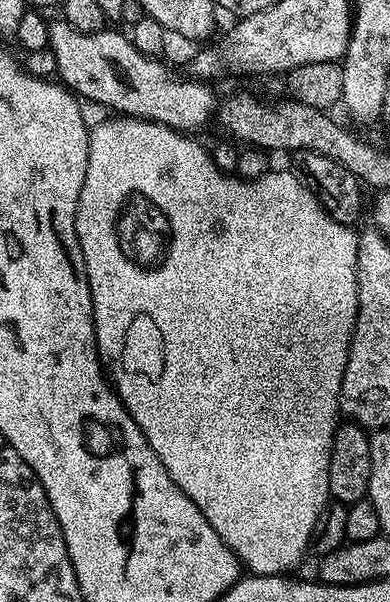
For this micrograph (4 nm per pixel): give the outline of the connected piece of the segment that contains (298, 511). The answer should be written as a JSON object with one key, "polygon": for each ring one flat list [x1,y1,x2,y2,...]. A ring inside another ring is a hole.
{"polygon":[[139,117,110,118,90,128,87,175,77,204,77,238,91,291,97,354,107,363,118,399,143,431,151,451,159,455,167,475,203,511,207,523,215,527,219,539,231,547,242,566,258,577,292,574,307,554,311,527,315,527,319,511,330,500,329,448,339,424,343,371,357,318,358,234,350,226,331,219,317,194,296,172,270,171,259,179,245,181,221,171,213,162,212,152,193,141,197,139,192,136]]}

